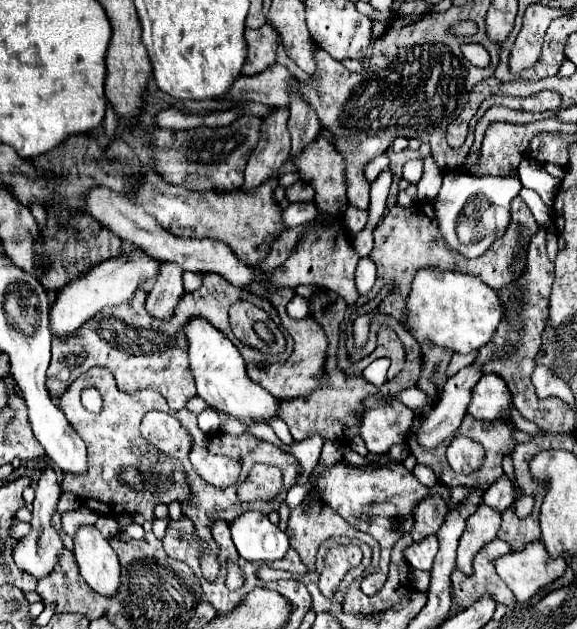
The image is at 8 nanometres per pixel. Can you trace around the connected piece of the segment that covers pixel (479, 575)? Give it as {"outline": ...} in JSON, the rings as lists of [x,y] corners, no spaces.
{"outline":[[[495,539],[475,555],[473,573],[469,577],[461,575],[457,569],[453,571],[451,589],[453,589],[453,595],[461,607],[471,607],[473,601],[481,599],[483,595],[491,595],[495,605],[507,605],[511,609],[515,607],[515,596],[495,573],[495,565],[493,565],[493,561],[497,557],[507,555],[509,551],[511,551],[509,543]]]}

